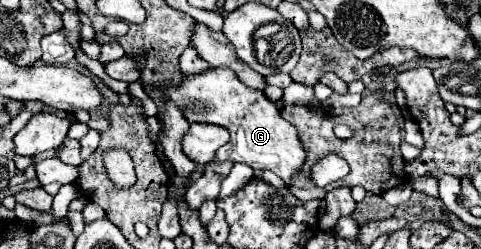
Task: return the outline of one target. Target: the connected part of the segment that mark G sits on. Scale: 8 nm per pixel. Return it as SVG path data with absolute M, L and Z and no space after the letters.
M209 69L209 73L185 77L181 87L171 87L167 93L169 97L177 99L177 105L185 105L185 117L191 123L217 123L229 129L231 141L215 153L213 163L241 161L253 169L271 169L287 185L299 177L307 161L307 149L303 147L297 129L281 117L279 107L269 101L263 91L247 87L229 69Z

